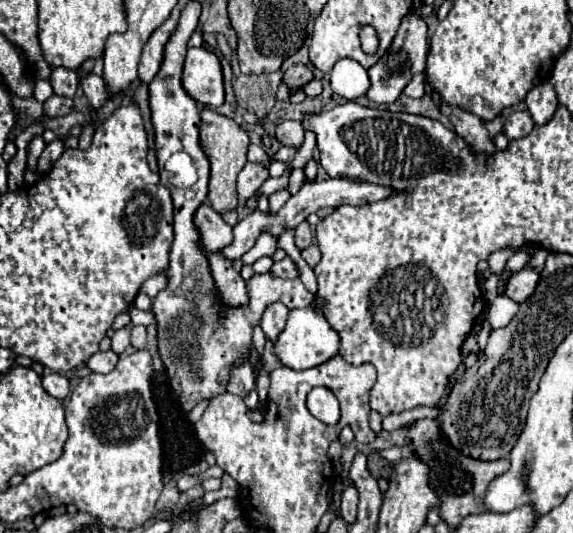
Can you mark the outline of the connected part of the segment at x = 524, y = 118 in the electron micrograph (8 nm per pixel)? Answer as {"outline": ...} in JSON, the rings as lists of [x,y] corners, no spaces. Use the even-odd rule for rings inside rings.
{"outline":[[[513,111],[513,113],[505,119],[503,133],[505,133],[509,139],[521,139],[521,137],[529,135],[533,127],[535,127],[535,123],[533,123],[529,111]]]}

